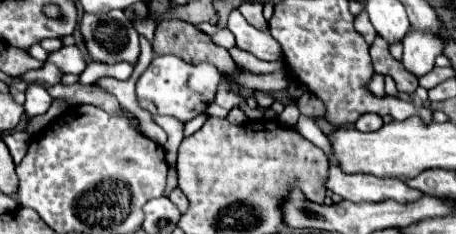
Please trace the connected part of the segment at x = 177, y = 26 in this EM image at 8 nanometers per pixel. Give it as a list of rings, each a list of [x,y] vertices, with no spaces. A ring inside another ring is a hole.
[[[163,19],[157,23],[153,37],[155,55],[173,53],[187,63],[211,63],[223,77],[235,75],[239,69],[225,47],[219,47],[211,37],[183,19]]]

